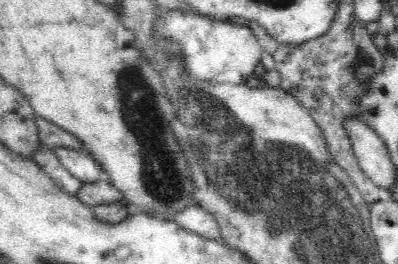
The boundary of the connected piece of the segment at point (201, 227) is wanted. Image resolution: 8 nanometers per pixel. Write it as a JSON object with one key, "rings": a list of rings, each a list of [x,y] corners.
{"rings":[[[195,202],[189,204],[187,208],[183,208],[171,219],[183,229],[201,235],[205,239],[219,239],[219,223],[215,221],[215,217],[211,213],[208,213],[203,207],[199,207]]]}

